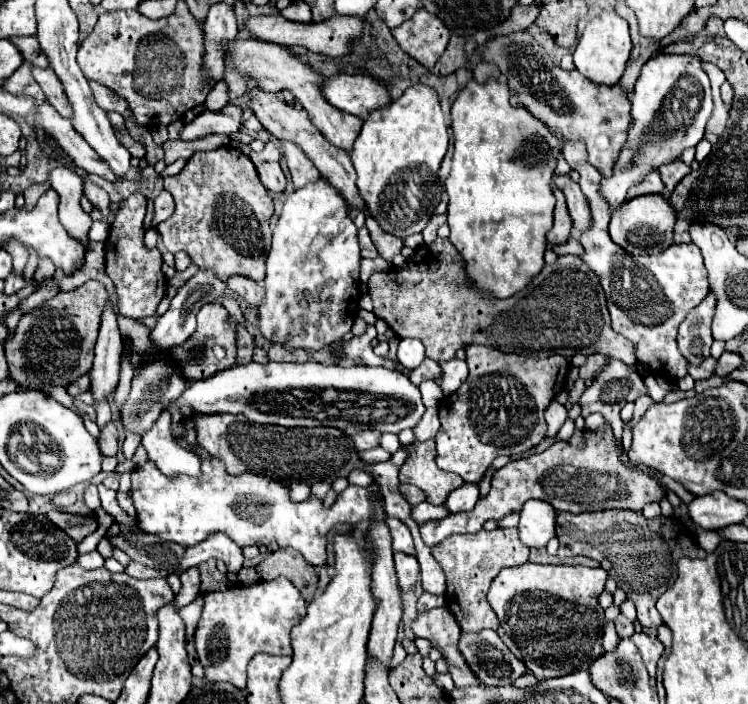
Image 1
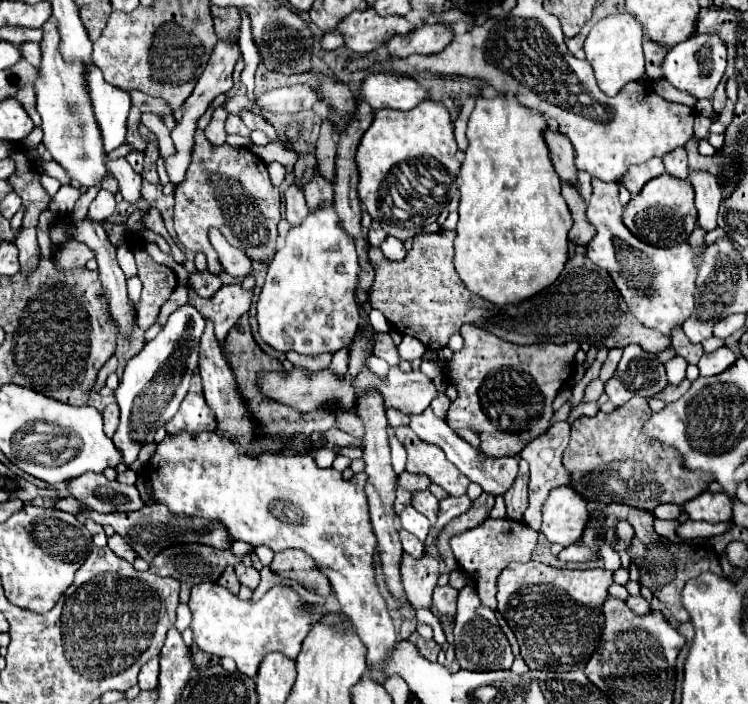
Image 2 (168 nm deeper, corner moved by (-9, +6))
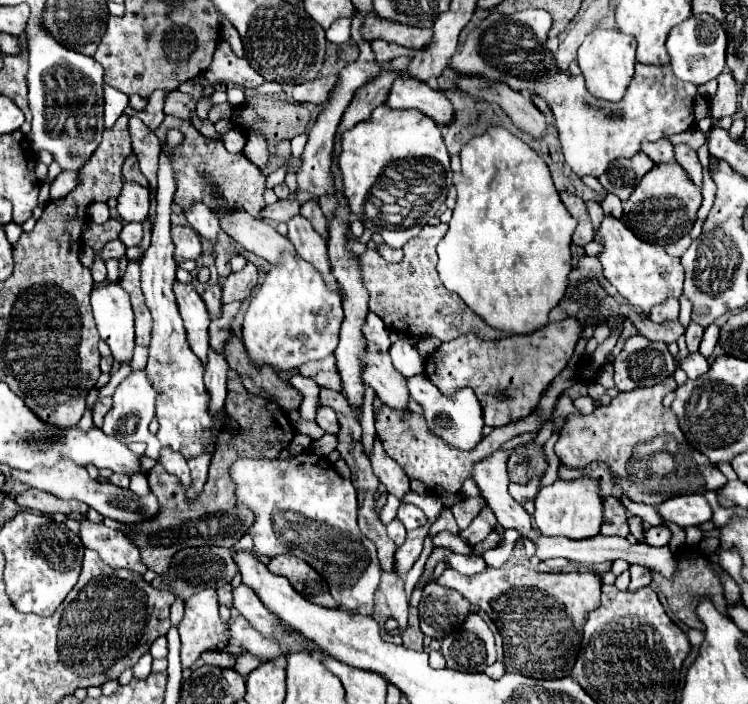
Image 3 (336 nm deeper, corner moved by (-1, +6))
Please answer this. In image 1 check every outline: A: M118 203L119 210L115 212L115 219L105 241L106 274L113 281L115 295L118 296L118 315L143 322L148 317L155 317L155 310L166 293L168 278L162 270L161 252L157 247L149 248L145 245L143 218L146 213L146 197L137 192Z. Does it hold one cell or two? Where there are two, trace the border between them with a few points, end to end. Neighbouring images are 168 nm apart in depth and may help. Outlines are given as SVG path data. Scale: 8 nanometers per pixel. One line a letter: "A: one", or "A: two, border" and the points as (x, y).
A: one

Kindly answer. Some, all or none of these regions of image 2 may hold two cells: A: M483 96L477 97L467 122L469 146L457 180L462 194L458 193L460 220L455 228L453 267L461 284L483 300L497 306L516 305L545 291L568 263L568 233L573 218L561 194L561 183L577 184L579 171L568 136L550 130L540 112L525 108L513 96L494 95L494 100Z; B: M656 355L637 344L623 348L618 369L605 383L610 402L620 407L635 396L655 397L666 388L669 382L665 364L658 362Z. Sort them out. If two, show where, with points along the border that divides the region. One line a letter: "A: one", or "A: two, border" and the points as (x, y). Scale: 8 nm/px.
A: two, border (546, 124), (542, 128), (543, 140), (547, 146), (552, 166), (562, 181)
B: one

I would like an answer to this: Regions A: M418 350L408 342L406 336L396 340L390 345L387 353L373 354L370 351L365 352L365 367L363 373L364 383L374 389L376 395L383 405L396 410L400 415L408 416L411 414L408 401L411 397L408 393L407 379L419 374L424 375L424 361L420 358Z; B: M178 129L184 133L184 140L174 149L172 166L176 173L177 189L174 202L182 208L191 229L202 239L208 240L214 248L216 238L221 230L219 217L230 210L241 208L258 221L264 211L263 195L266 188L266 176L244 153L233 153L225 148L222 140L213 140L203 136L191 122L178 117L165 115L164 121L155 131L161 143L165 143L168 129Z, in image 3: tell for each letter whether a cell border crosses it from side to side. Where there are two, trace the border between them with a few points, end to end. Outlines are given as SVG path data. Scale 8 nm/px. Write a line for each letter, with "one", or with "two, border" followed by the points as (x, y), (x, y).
A: two, border (386, 354), (389, 356), (392, 366), (407, 378)
B: two, border (184, 210), (193, 204), (204, 203), (218, 217)

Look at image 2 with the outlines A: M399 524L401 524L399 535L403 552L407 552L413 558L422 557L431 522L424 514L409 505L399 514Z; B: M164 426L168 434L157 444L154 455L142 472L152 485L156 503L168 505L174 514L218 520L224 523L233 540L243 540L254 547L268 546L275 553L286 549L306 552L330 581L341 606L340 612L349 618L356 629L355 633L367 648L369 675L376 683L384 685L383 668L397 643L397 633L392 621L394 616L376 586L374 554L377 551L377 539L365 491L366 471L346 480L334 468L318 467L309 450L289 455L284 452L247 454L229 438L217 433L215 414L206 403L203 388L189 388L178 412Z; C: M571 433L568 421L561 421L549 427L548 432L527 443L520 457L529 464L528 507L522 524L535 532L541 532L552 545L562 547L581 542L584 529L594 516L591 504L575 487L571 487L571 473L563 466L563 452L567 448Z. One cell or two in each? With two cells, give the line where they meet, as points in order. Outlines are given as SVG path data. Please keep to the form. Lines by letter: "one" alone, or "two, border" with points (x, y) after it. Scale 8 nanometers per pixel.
A: two, border (401, 528), (403, 527), (415, 535), (423, 543)
B: two, border (215, 430), (204, 430), (195, 436), (184, 432), (168, 434)
C: two, border (570, 487), (555, 487), (549, 492), (541, 509), (541, 531)

